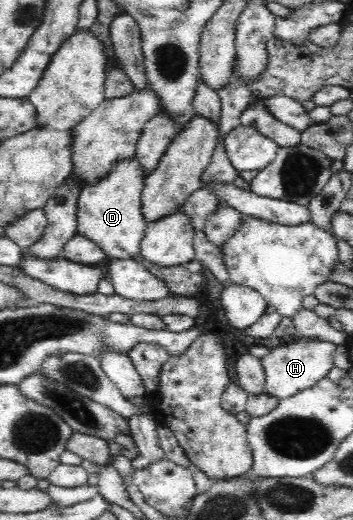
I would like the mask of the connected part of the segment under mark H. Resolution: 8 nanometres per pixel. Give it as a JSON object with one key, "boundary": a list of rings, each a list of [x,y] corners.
{"boundary":[[[286,339],[270,347],[270,354],[261,359],[266,373],[265,392],[284,400],[310,387],[314,387],[332,369],[334,369],[334,350],[337,345],[329,341],[316,341],[315,339]]]}

